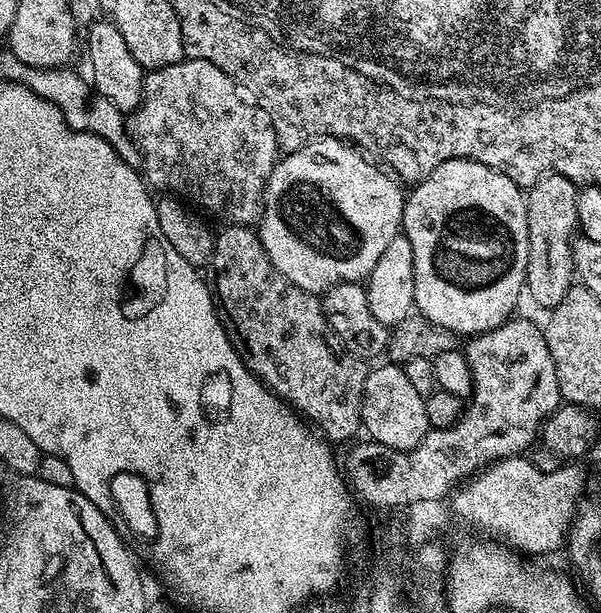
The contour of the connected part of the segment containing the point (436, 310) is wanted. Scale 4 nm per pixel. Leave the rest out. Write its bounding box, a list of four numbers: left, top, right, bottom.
[401,158,529,336]

